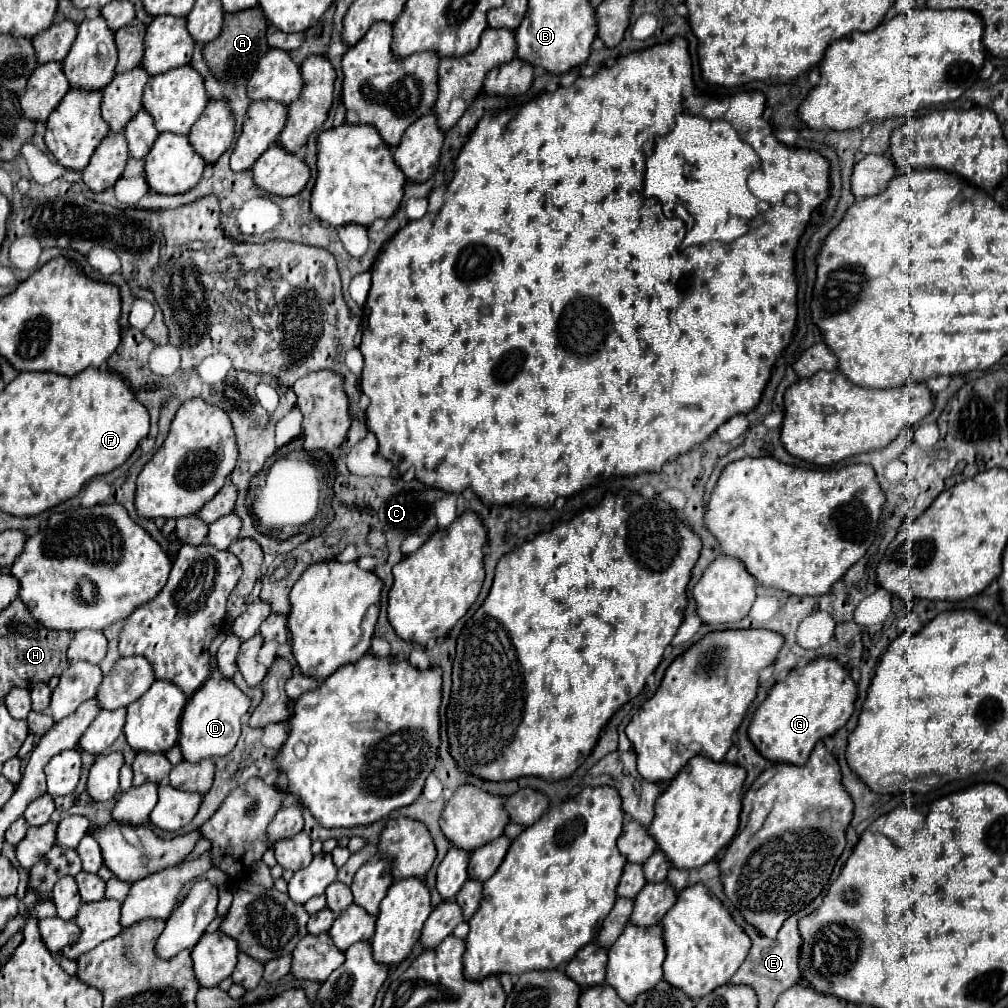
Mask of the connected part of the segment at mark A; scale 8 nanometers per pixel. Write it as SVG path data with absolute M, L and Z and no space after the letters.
M259 6L249 8L249 10L241 10L235 14L225 14L221 34L215 40L207 42L203 48L203 58L209 66L209 70L213 70L211 74L219 82L225 82L225 84L245 82L249 78L249 74L253 74L259 58L269 52L265 30L267 30L267 20L265 20Z

